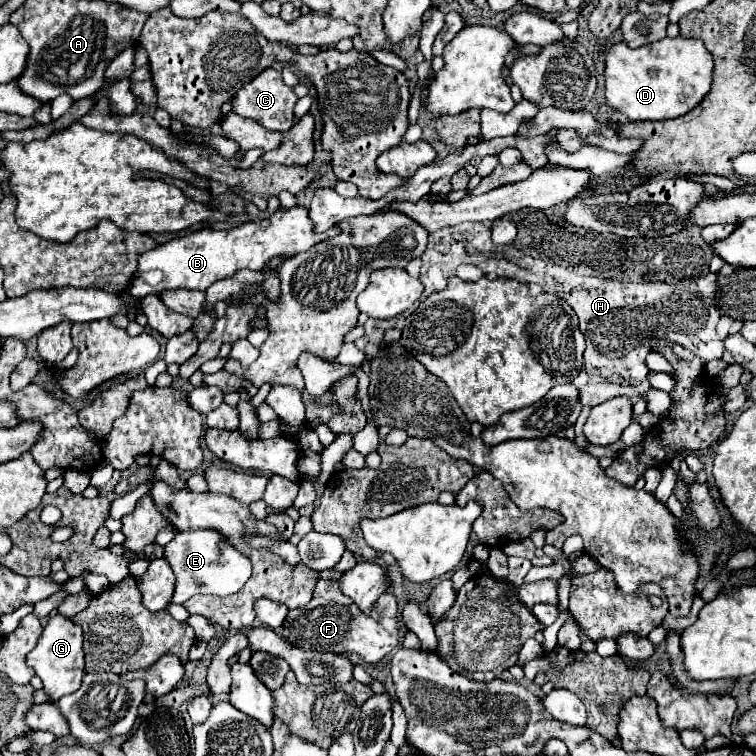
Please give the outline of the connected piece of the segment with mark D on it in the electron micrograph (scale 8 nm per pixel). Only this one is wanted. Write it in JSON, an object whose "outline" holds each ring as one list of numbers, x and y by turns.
{"outline":[[681,35,673,39,665,37,639,49,631,49,625,43,617,43,607,53,605,97,615,111,621,111,631,121,659,121,681,117,703,101,703,97,711,89,711,83,713,83,713,55,705,49,701,39,685,39]]}

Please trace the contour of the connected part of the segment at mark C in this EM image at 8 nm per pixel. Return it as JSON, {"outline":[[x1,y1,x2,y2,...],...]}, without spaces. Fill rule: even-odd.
{"outline":[[269,69,269,71,263,71,261,75,257,75,257,79,253,79,253,83,247,83,245,87,241,87,241,91,233,99,233,113,257,121,267,131,285,133,293,127,295,103,297,103,297,95,293,93,293,87,287,87,283,83,283,77,279,71]]}

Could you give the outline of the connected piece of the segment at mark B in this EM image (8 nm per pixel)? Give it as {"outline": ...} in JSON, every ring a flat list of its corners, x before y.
{"outline":[[297,205,289,211,275,211,269,219,243,223,239,227,233,227,229,231,215,231,211,227,199,229,195,233,189,233,185,237,173,239,165,245,159,245,153,251,147,251,141,255,137,271,133,273,127,293,133,297,143,295,155,295,167,289,199,289,205,291,209,285,213,285,219,279,235,275,239,269,251,269,259,271,269,259,277,255,297,255,301,251,307,251,315,243,333,237,339,227,331,227,329,231,317,235,313,231,313,223,307,215,307,209]]}

